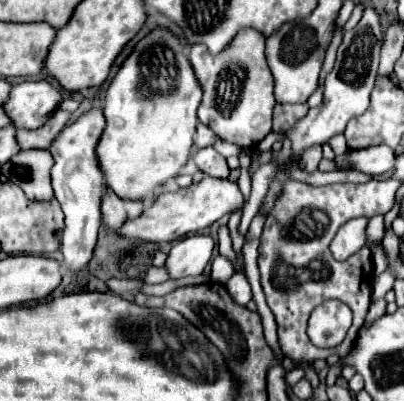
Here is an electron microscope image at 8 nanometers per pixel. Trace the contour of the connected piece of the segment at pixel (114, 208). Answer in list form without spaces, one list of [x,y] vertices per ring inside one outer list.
[[[106,189],[106,195],[102,199],[102,223],[108,231],[118,231],[122,223],[126,223],[128,219],[140,217],[142,211],[144,211],[144,203],[118,199],[114,191]]]

